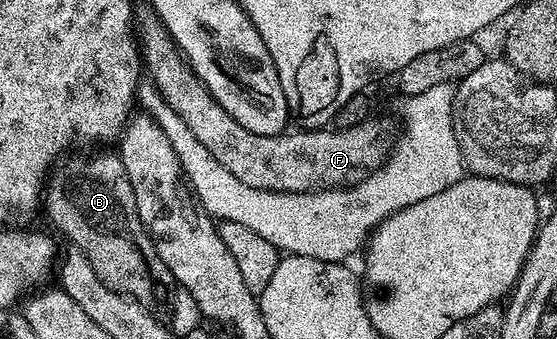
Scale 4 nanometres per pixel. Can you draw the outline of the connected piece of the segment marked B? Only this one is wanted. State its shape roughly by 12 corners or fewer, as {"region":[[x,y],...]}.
{"region":[[119,154],[72,159],[42,195],[107,287],[167,316],[178,284]]}

